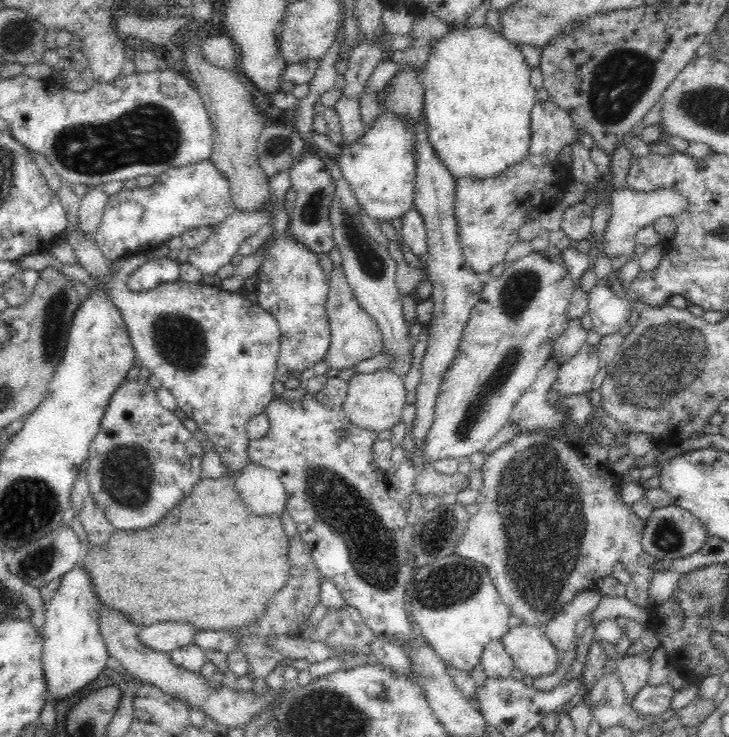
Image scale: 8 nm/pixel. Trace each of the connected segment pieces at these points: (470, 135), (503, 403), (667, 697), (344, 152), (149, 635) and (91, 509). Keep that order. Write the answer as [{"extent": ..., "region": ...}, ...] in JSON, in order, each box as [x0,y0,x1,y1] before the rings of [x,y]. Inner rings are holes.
[{"extent":[420,23,537,182],"region":[[[464,23],[450,27],[451,29],[440,40],[437,40],[437,43],[431,48],[428,60],[420,72],[421,83],[424,87],[424,116],[428,123],[428,139],[430,139],[432,147],[434,147],[436,155],[442,159],[444,166],[448,167],[450,175],[454,177],[454,182],[466,175],[472,177],[472,179],[499,175],[507,168],[513,167],[515,164],[520,163],[521,160],[524,160],[531,144],[531,110],[537,101],[536,97],[534,97],[537,90],[531,86],[531,66],[526,63],[520,46],[506,40],[501,33],[494,31],[486,23],[472,28],[467,28]]]},{"extent":[419,250,575,466],"region":[[[534,250],[508,262],[498,278],[486,280],[480,301],[472,308],[462,332],[452,366],[444,372],[436,398],[433,426],[427,432],[419,454],[424,466],[442,458],[462,459],[480,453],[486,443],[508,425],[517,400],[531,387],[540,368],[552,358],[554,344],[550,345],[551,341],[556,341],[569,325],[568,304],[575,283],[559,259],[548,258]]]},{"extent":[629,683,674,717],"region":[[[668,683],[658,684],[656,687],[646,684],[629,704],[640,716],[658,717],[670,708],[674,694],[674,687]]]},{"extent":[339,110,415,225],"region":[[[382,110],[378,120],[366,128],[364,136],[352,146],[343,146],[339,155],[343,179],[352,187],[353,194],[364,212],[380,225],[398,220],[415,202],[415,138],[413,126],[399,116]]]},{"extent":[136,622,200,653],"region":[[[156,622],[148,626],[136,625],[136,628],[144,645],[163,653],[192,644],[194,636],[200,632],[188,622]]]},{"extent":[79,500,114,546],"region":[[[86,500],[83,502],[82,510],[79,512],[79,520],[83,525],[85,530],[88,542],[85,545],[94,546],[94,545],[105,545],[105,542],[109,539],[110,533],[114,531],[113,526],[110,524],[110,521],[104,515],[96,501]]]}]

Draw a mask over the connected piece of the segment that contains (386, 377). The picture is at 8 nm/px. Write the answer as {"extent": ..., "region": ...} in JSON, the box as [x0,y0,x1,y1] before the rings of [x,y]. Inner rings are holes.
{"extent":[342,369,407,436],"region":[[[380,369],[368,374],[355,373],[348,380],[348,392],[342,404],[346,417],[359,428],[368,429],[387,436],[390,430],[402,421],[402,412],[406,403],[407,389],[404,381],[388,369]]]}

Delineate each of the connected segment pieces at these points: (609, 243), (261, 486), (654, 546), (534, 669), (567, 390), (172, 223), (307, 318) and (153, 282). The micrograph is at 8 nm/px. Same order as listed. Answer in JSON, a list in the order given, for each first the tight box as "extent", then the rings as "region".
[{"extent":[601,188,687,260],"region":[[[620,188],[611,192],[612,214],[607,222],[606,230],[601,236],[601,250],[606,256],[622,256],[626,254],[630,259],[637,260],[636,251],[636,233],[639,228],[654,224],[654,221],[661,216],[677,215],[684,210],[687,200],[679,192],[671,188],[656,188],[652,192],[636,192],[631,188]]]},{"extent":[234,462,287,518],"region":[[[248,462],[234,482],[236,491],[252,514],[281,518],[287,496],[276,472]]]},{"extent":[642,504,709,563],"region":[[[674,504],[654,509],[645,523],[646,528],[644,528],[644,536],[642,536],[642,547],[644,547],[647,554],[664,561],[664,563],[672,563],[676,558],[691,556],[706,544],[709,536],[696,515]]]},{"extent":[500,624,560,678],"region":[[[520,624],[500,639],[514,666],[527,676],[538,678],[552,674],[560,666],[560,651],[550,642],[545,625]]]},{"extent":[549,342,599,395],"region":[[[584,342],[570,360],[559,364],[556,380],[549,387],[564,395],[586,393],[592,389],[592,378],[599,370],[598,360],[597,348]]]},{"extent":[94,159,235,261],"region":[[[210,159],[169,168],[155,176],[152,186],[123,188],[109,196],[106,204],[94,241],[109,261],[163,245],[190,228],[214,227],[235,211],[229,182]]]},{"extent":[257,232,331,383],"region":[[[289,232],[280,238],[264,242],[268,256],[258,270],[257,302],[266,312],[270,312],[280,327],[280,355],[276,364],[275,380],[285,383],[298,377],[304,370],[324,361],[331,342],[331,330],[327,316],[329,296],[328,275],[320,266],[315,252],[294,240]]]},{"extent":[125,257,180,292],"region":[[[170,257],[150,259],[138,265],[138,270],[125,277],[125,283],[131,292],[153,290],[160,284],[178,281],[180,264],[178,259],[172,260]]]}]

